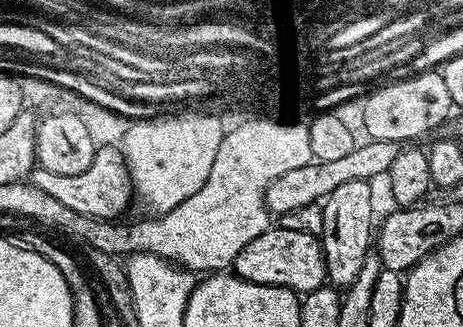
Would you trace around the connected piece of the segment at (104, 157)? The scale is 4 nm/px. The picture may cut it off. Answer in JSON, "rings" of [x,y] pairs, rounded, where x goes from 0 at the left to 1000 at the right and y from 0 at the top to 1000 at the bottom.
{"rings":[[[218,437],[194,511],[164,538],[130,538],[78,508],[71,511],[60,550],[67,566],[99,587],[153,645],[210,676],[240,676],[261,664],[259,654],[274,636],[279,612],[285,612],[283,544],[268,468],[253,443],[248,450],[242,440]]]}

